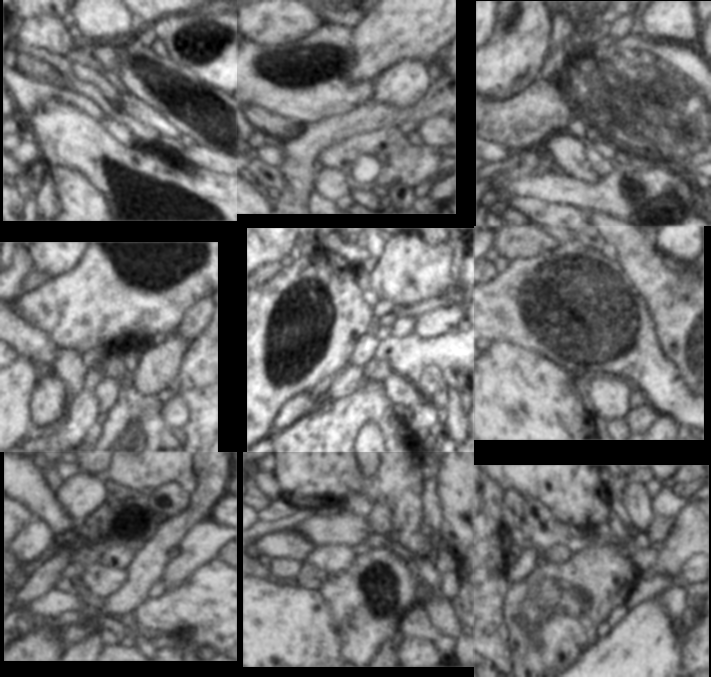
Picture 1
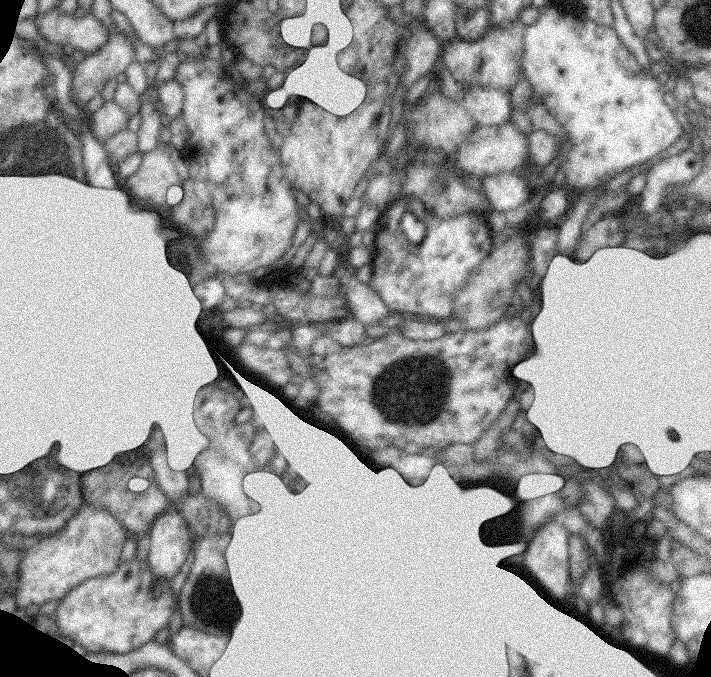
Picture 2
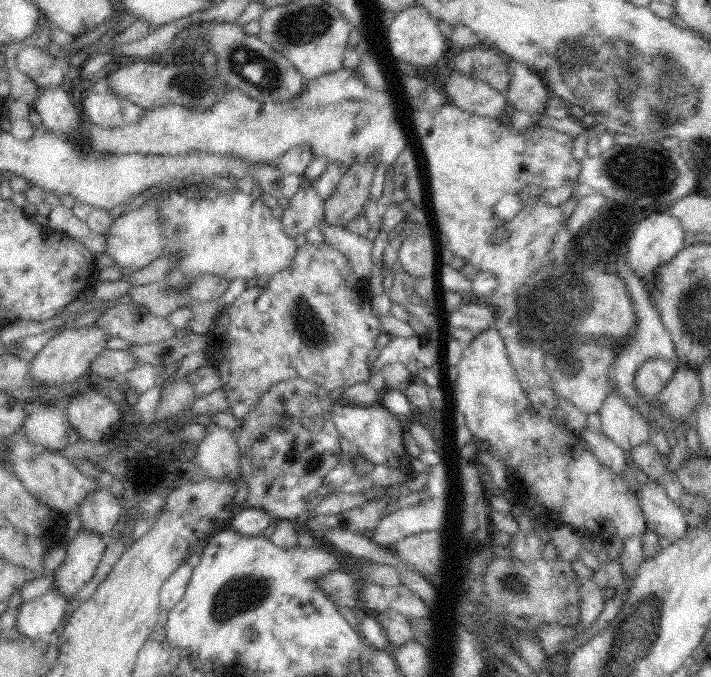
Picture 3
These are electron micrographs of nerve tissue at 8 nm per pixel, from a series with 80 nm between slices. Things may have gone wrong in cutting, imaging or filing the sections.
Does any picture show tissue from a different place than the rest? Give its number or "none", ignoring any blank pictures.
none

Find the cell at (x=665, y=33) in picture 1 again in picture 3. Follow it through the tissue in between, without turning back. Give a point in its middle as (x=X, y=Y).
(x=699, y=16)

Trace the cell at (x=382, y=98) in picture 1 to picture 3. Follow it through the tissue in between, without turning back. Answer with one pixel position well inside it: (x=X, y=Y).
(x=416, y=39)

